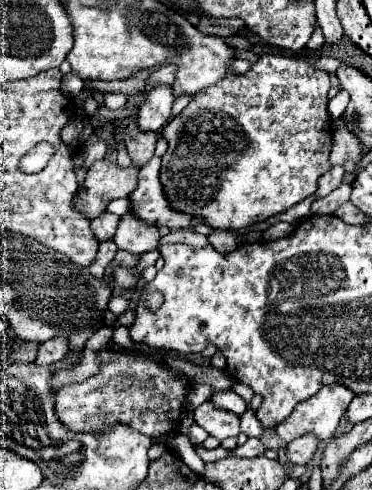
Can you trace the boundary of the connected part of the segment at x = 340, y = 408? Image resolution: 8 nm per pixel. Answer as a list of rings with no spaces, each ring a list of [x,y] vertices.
[[[322,386],[318,394],[300,402],[294,412],[278,424],[276,432],[282,440],[296,440],[308,432],[316,434],[318,440],[330,440],[352,398],[354,394],[346,386]]]

